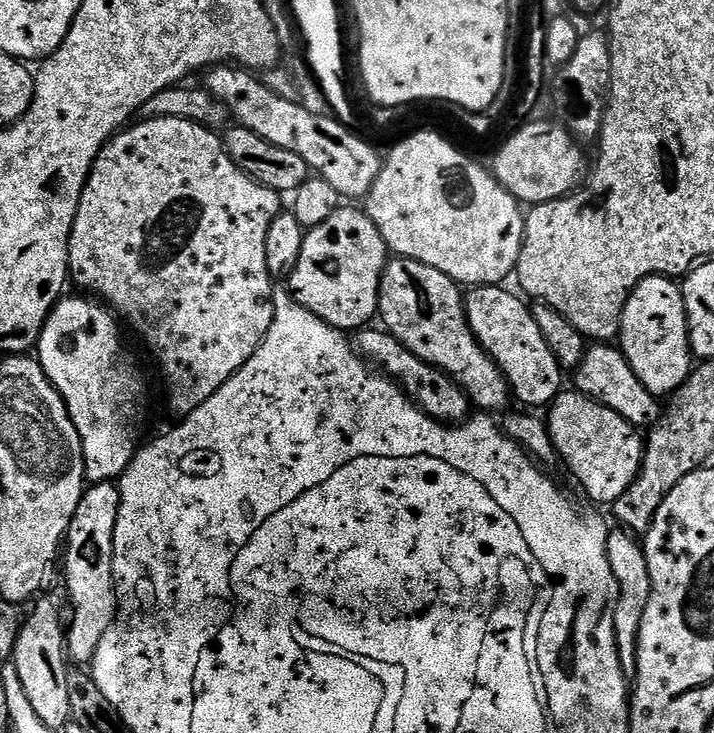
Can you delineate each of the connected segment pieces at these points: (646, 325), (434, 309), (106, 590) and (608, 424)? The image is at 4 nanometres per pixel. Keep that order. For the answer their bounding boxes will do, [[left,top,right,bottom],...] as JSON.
[[618,276,694,398],[378,258,510,414],[62,483,120,665],[546,390,645,506]]

